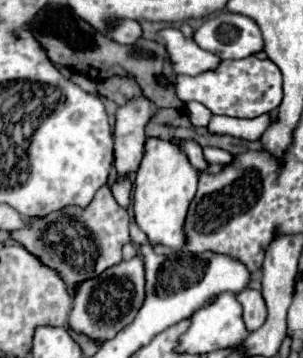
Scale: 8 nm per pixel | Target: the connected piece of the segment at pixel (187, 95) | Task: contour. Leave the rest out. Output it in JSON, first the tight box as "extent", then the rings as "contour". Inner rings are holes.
{"extent":[176,55,282,119],"contour":[[[250,55],[248,59],[220,61],[216,71],[204,71],[204,75],[178,75],[176,77],[176,97],[182,103],[198,101],[212,111],[212,115],[228,115],[238,119],[254,119],[264,113],[274,111],[282,99],[282,75],[274,61],[258,59]]]}

